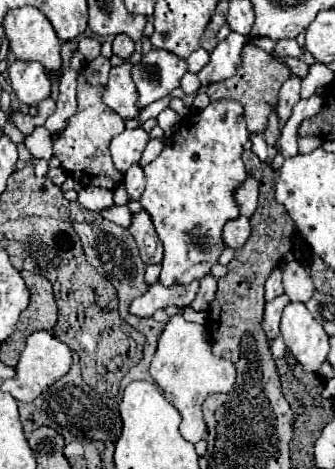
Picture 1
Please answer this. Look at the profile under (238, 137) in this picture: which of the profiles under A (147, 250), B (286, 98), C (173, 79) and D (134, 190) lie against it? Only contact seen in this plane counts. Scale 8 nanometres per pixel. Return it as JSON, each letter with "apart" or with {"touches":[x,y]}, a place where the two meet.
{"A":{"touches":[156,233]},"B":"apart","C":"apart","D":{"touches":[145,182]}}

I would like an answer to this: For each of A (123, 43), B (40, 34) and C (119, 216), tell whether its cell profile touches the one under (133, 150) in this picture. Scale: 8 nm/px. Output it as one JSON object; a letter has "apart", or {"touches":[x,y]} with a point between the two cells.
{"A":"apart","B":"apart","C":"apart"}

